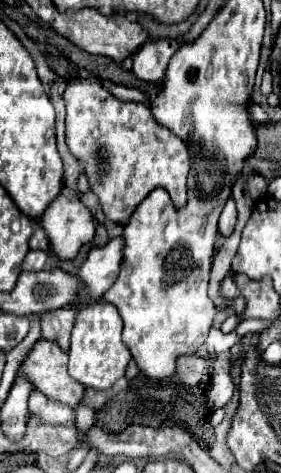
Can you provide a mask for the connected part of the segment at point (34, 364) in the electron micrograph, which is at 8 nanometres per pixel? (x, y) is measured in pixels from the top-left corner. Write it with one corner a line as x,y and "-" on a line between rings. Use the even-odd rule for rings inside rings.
40,339
22,365
28,367
34,389
48,395
48,399
76,407
84,397
84,389
68,375
66,363
68,353
56,341

